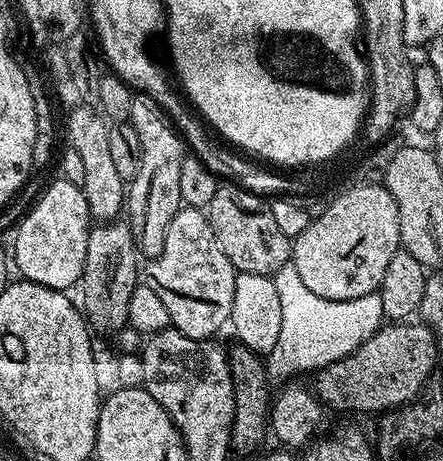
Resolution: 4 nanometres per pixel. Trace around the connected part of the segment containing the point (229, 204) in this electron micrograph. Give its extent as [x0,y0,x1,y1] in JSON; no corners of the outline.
[207,184,291,277]

